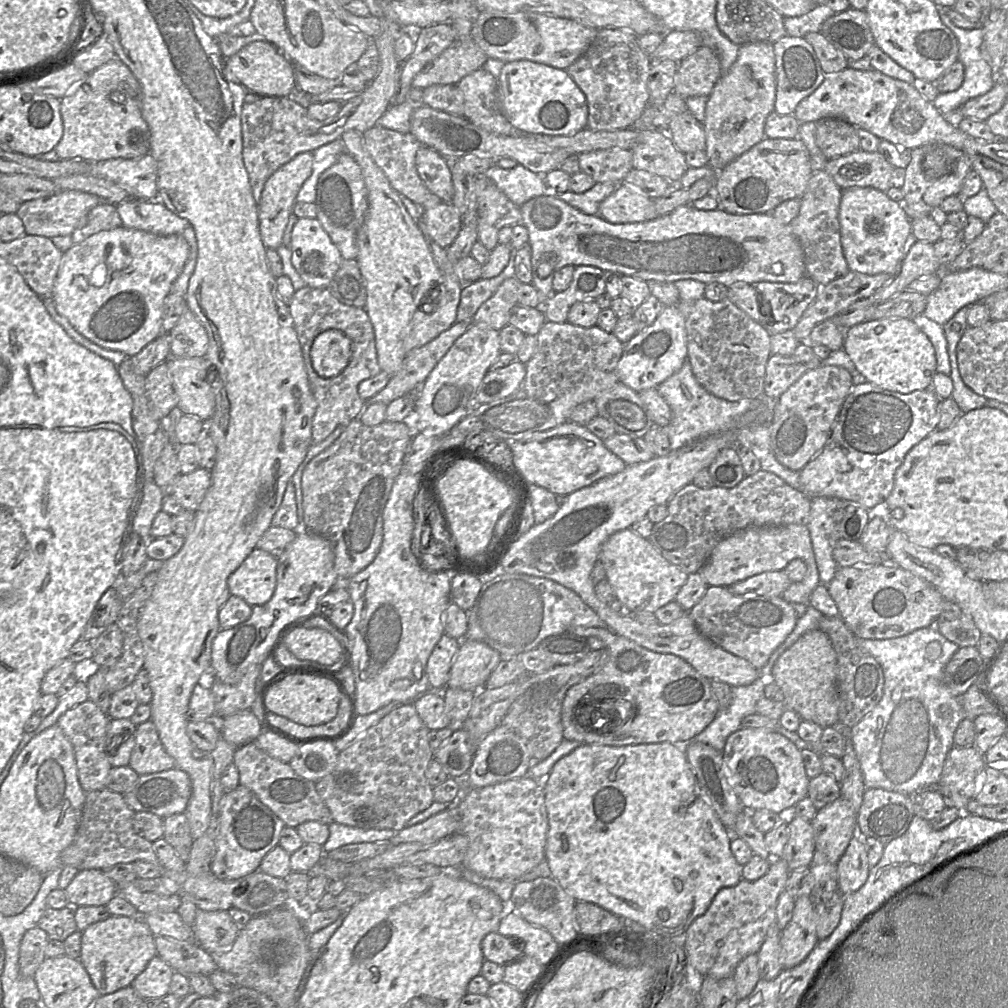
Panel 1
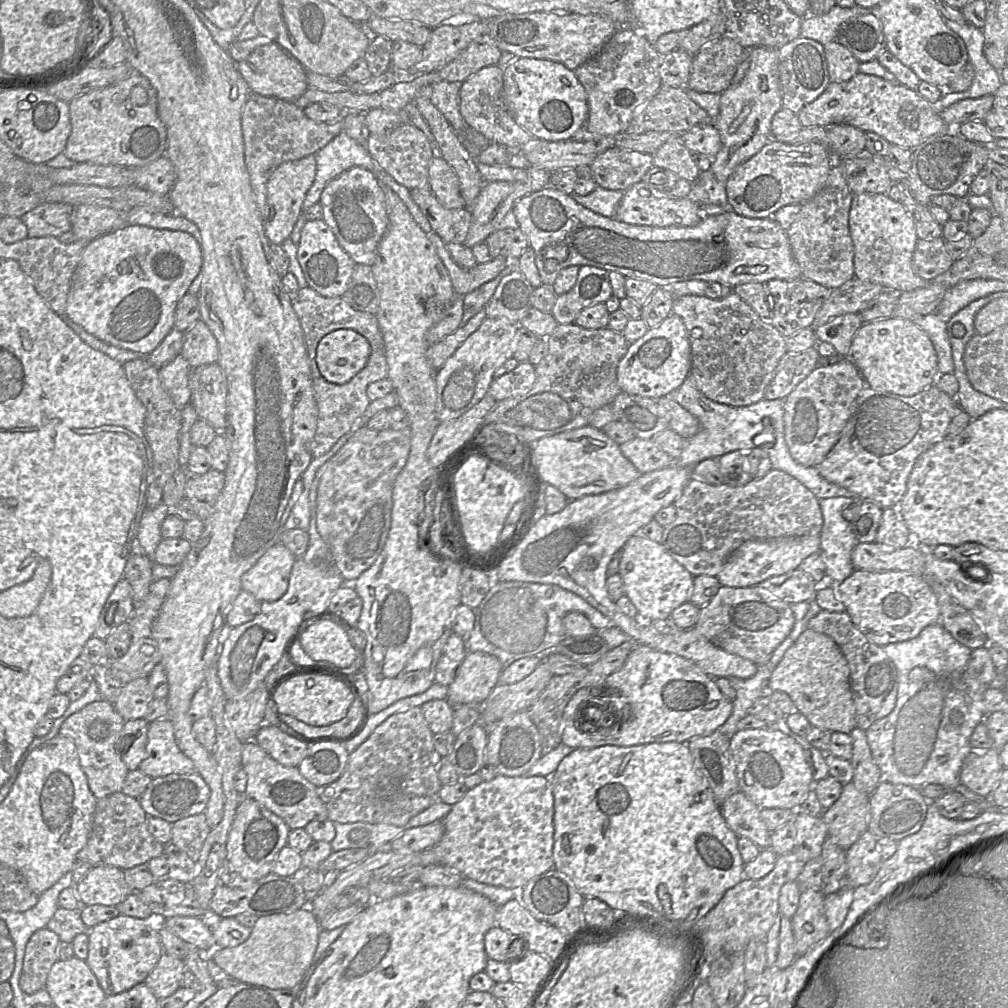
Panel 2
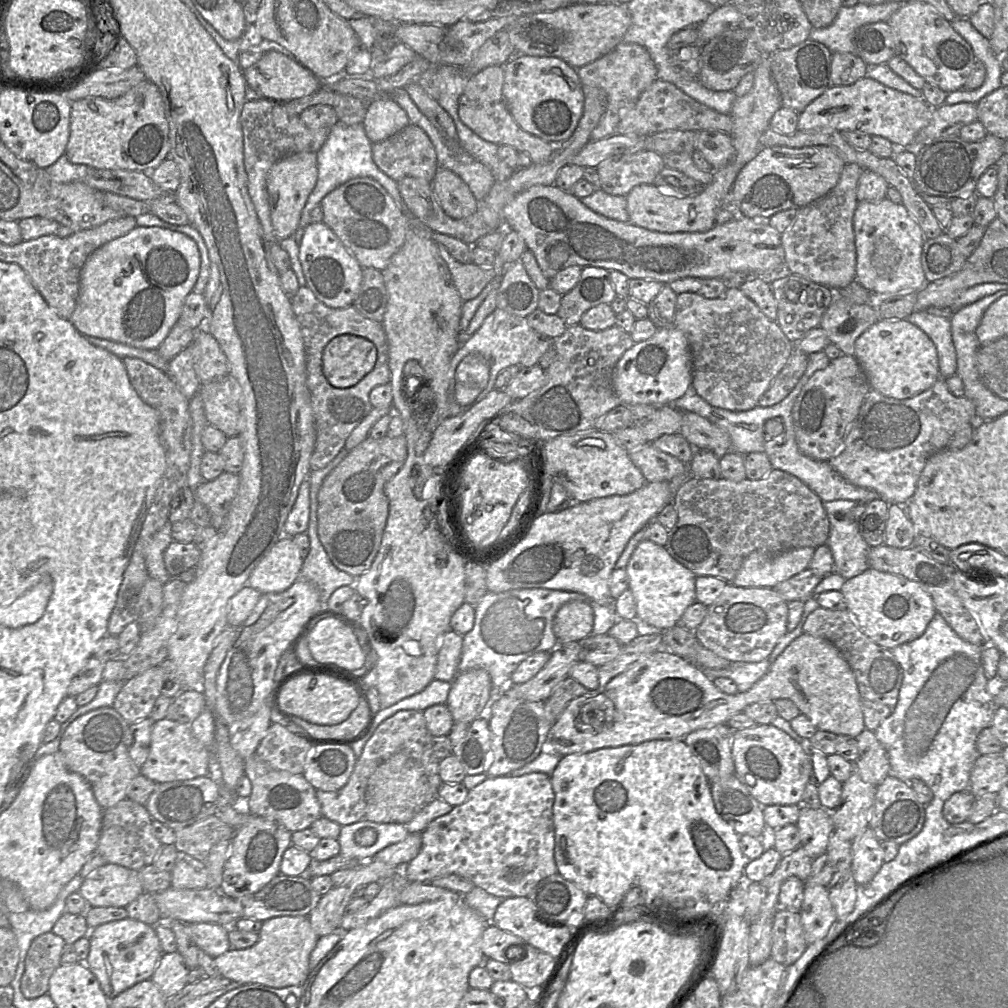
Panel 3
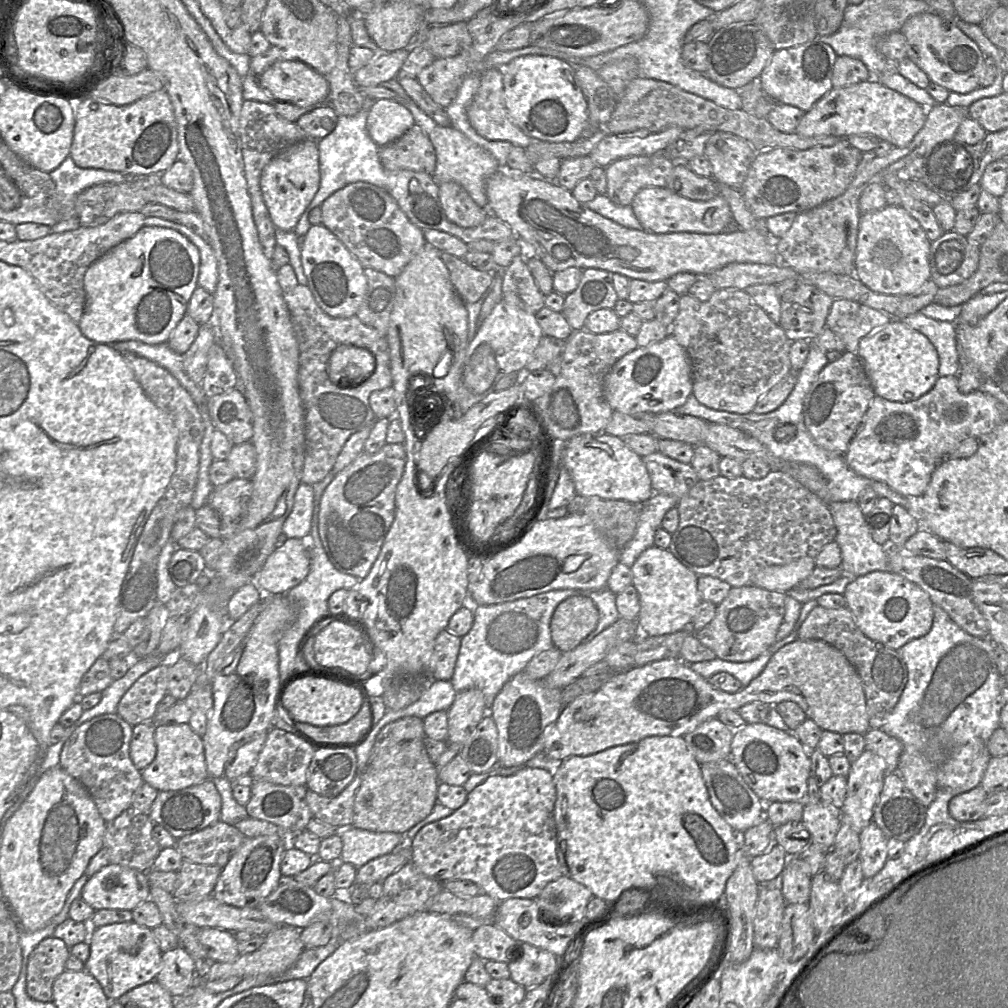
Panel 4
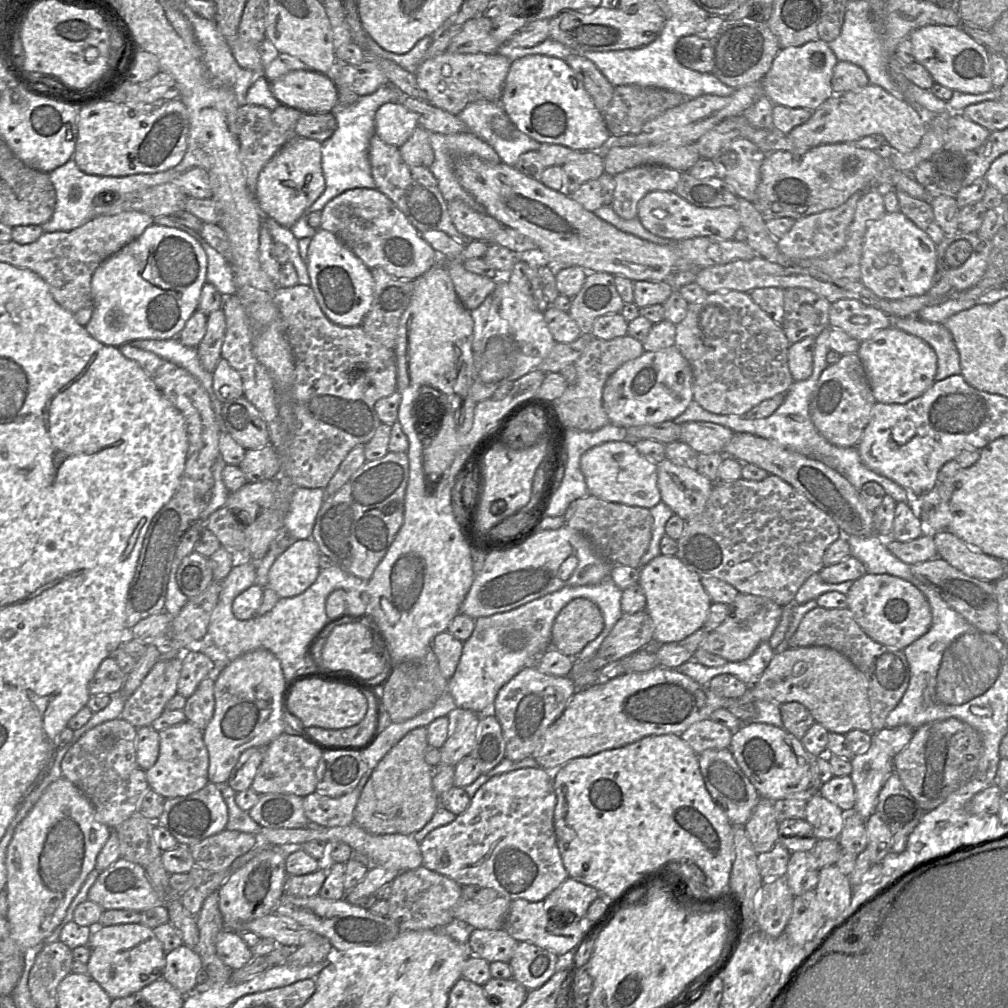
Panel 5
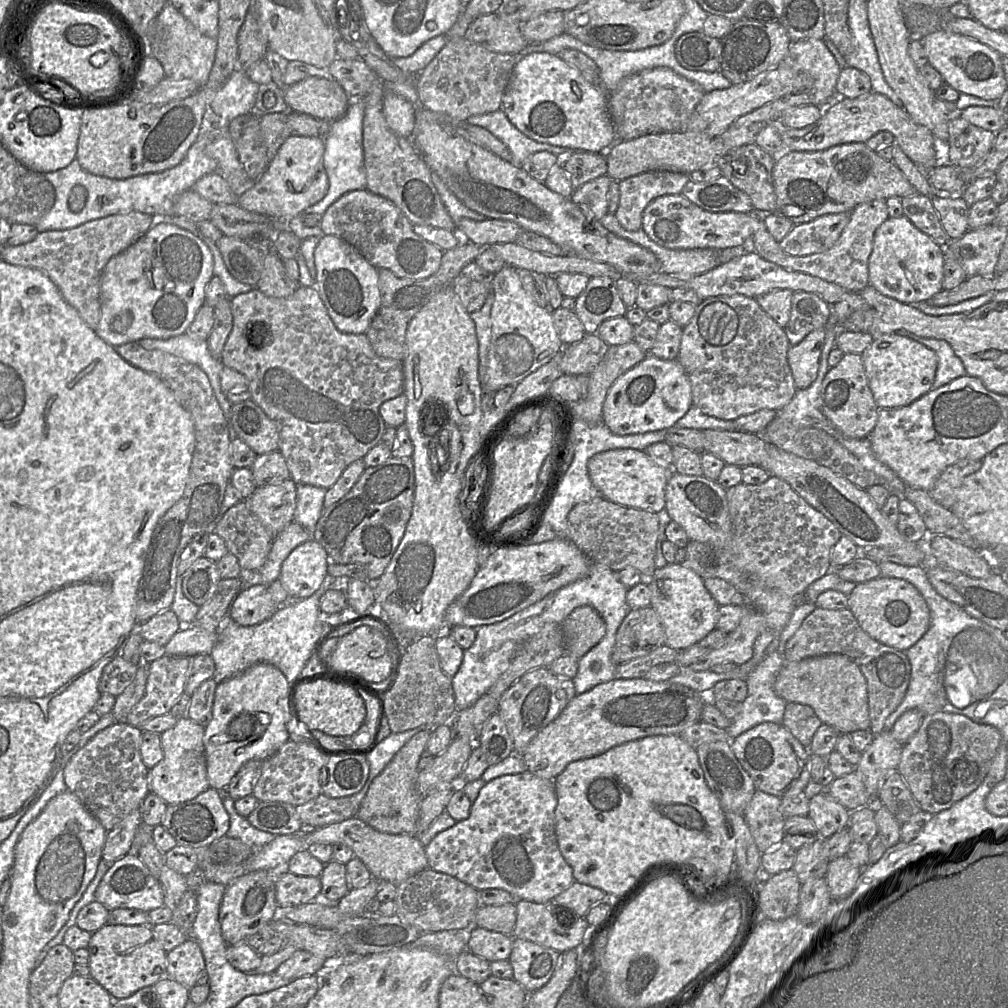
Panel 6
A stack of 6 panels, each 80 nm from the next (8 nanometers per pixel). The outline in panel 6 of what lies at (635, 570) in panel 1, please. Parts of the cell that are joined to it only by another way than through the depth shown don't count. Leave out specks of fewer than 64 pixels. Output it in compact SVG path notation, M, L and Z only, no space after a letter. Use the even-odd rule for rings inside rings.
M683 563L667 564L656 568L649 579L645 579L651 591L650 607L658 614L665 632L665 645L683 650L699 642L716 629L719 605L705 588L703 578Z

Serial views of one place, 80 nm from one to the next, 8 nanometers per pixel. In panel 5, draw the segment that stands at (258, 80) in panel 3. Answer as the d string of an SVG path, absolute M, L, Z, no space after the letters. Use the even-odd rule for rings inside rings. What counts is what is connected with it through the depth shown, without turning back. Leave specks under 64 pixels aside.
M291 71L270 81L270 88L281 105L304 113L332 112L339 105L334 81L316 71Z

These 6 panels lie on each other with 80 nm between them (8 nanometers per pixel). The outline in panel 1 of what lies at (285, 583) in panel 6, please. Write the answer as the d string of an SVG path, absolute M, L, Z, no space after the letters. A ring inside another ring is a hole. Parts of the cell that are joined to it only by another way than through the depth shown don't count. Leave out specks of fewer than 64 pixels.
M256 547L243 563L228 577L227 585L230 594L242 598L251 606L267 603L272 598L276 589L277 564L278 559L276 557Z

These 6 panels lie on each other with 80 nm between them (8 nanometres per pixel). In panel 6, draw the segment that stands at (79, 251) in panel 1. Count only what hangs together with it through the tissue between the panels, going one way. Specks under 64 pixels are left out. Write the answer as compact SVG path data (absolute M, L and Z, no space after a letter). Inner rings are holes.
M156 220L136 242L112 257L100 277L101 317L95 333L113 347L143 338L167 339L187 332L197 311L205 303L205 288L214 276L209 247L191 232Z

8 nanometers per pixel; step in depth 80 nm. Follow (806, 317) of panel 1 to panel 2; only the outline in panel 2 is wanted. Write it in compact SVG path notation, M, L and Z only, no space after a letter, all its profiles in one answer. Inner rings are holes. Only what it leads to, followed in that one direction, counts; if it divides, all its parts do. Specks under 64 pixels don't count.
M854 276L851 280L835 289L829 289L830 294L817 312L812 326L808 328L818 328L828 321L847 313L858 313L867 304L883 291L883 287L879 284L863 281Z

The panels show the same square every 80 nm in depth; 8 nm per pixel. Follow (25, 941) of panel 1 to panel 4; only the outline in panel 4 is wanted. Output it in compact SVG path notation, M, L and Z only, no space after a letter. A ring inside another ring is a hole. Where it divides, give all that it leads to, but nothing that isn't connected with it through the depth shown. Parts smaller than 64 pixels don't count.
M54 936L43 939L30 953L27 964L26 991L37 1001L53 1001L53 983L66 970L70 949Z

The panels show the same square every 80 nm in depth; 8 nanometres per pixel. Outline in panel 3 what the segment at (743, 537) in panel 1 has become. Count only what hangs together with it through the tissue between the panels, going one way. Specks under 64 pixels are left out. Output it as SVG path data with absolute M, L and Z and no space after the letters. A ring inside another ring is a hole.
M811 547L792 549L777 555L754 551L745 558L730 584L743 588L773 588L806 570L814 552L815 549Z

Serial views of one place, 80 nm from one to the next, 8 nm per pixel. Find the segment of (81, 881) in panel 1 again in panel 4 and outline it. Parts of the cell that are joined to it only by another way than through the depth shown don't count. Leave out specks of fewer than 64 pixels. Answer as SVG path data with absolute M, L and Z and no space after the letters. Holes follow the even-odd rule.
M109 864L90 876L82 888L81 898L94 910L132 911L150 898L146 872Z

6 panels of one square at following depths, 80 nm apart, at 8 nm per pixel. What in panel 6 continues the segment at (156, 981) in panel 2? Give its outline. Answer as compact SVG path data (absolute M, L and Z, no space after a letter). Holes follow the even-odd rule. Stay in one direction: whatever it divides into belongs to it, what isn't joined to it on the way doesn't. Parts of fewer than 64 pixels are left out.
M192 937L167 953L166 976L189 990L196 985L203 971L204 957L199 944Z

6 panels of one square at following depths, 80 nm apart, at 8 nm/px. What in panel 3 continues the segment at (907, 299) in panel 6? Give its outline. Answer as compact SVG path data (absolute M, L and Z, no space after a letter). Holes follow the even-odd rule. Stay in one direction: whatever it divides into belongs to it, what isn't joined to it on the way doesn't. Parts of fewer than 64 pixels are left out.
M887 197L881 201L860 201L853 217L856 246L856 281L872 293L903 293L919 291L927 280L921 264L924 234L902 203L893 203Z

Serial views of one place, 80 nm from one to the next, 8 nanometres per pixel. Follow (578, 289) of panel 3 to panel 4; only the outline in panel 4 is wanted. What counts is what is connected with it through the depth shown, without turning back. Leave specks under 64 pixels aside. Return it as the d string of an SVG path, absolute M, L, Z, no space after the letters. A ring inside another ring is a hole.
M598 268L582 270L579 285L565 296L561 311L573 331L584 329L590 313L599 309L613 309L618 300L613 273Z

